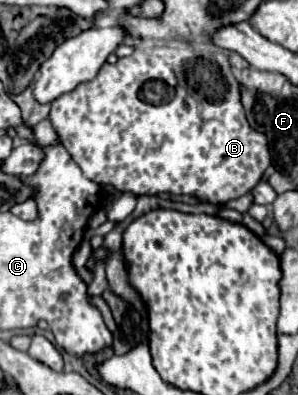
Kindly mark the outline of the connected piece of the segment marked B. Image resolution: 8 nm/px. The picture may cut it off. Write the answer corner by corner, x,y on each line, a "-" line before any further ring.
193,47
137,49
115,65
105,63
93,81
81,83
75,91
55,99
55,103
51,103
49,119
61,137
63,147
87,179
109,183
121,193
131,191
137,197
185,193
209,203
227,203
253,189
271,165
269,141
247,123
239,83
231,73
229,59
217,51
201,51

